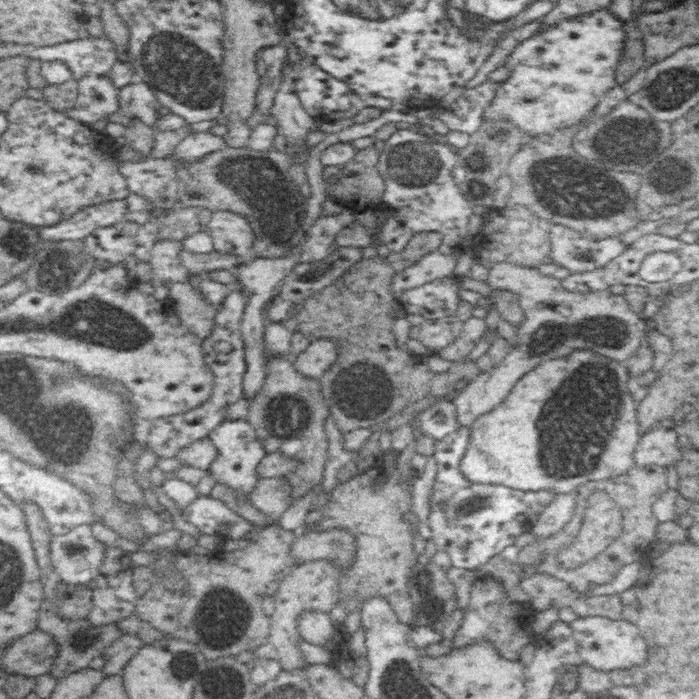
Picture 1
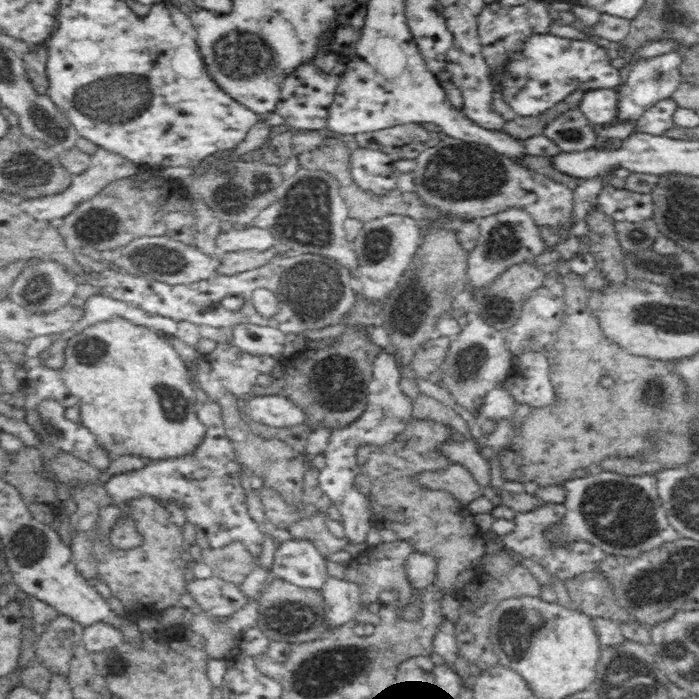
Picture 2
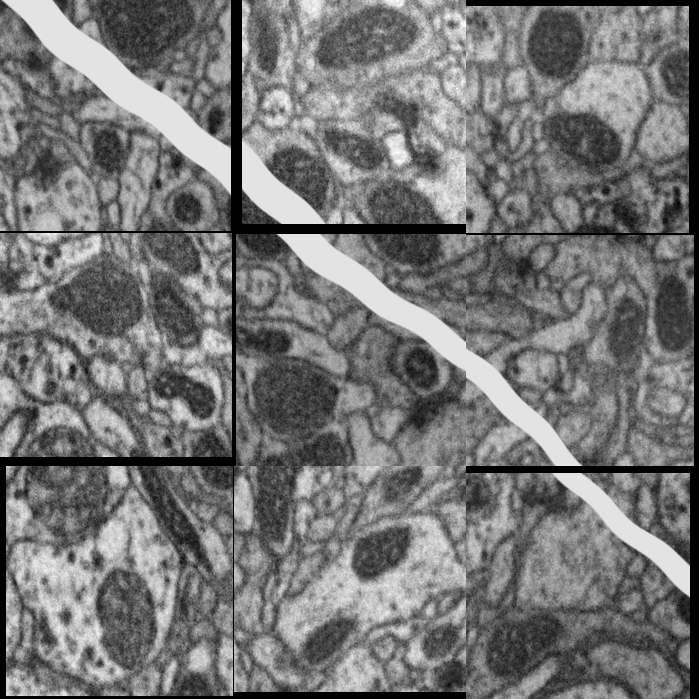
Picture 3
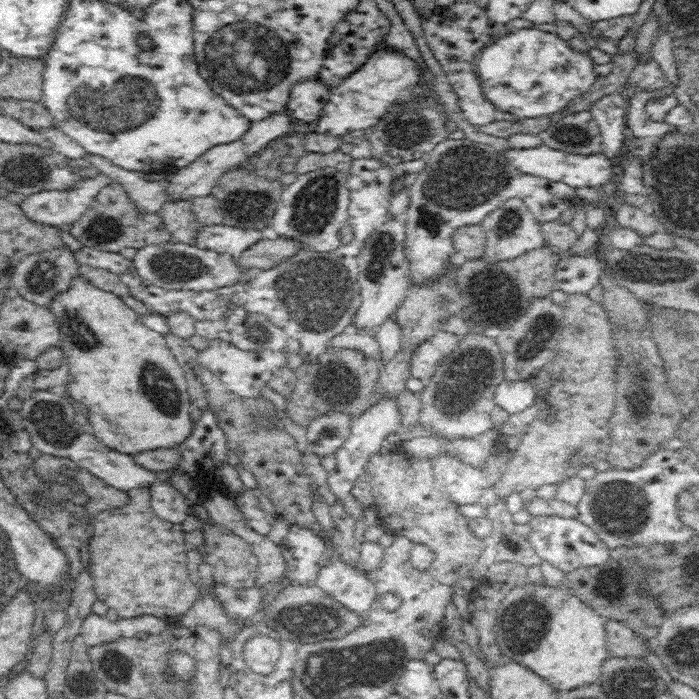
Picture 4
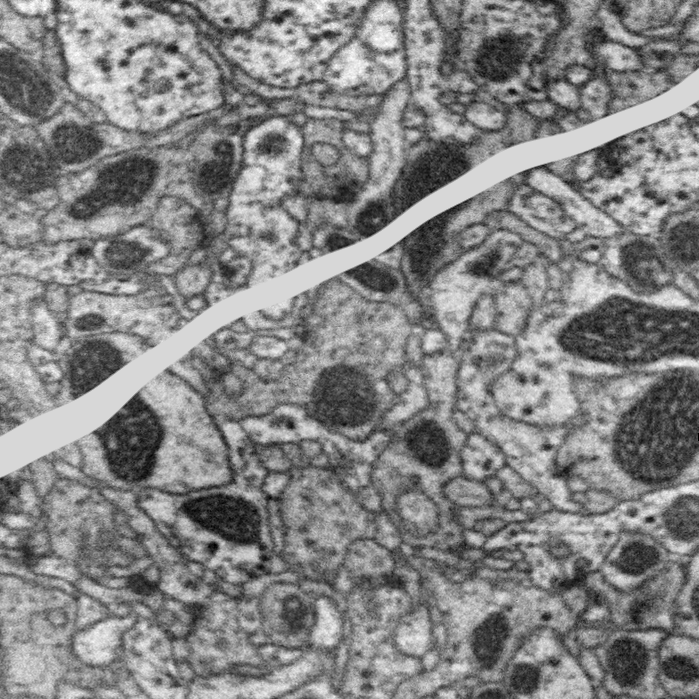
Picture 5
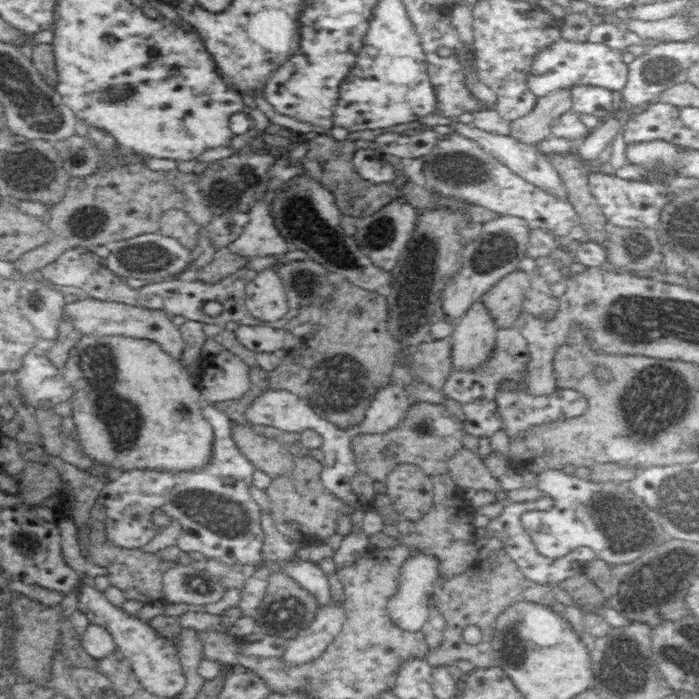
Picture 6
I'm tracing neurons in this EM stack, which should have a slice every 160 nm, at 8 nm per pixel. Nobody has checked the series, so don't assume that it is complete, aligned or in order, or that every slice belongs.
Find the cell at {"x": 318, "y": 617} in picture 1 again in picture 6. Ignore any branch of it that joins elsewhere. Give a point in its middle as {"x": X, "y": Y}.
{"x": 409, "y": 609}

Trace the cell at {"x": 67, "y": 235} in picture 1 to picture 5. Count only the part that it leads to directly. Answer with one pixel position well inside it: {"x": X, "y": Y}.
{"x": 597, "y": 223}

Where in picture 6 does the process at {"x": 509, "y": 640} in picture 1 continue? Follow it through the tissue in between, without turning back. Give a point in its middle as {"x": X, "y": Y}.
{"x": 362, "y": 662}

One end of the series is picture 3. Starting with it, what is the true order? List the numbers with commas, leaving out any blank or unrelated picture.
3, 4, 2, 6, 5, 1

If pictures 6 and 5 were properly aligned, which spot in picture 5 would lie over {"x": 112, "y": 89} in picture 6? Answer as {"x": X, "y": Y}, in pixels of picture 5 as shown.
{"x": 107, "y": 79}

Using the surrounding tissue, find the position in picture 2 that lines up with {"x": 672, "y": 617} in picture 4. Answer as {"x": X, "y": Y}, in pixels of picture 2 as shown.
{"x": 672, "y": 617}

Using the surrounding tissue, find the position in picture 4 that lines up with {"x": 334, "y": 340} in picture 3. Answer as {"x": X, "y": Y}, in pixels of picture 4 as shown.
{"x": 372, "y": 343}

